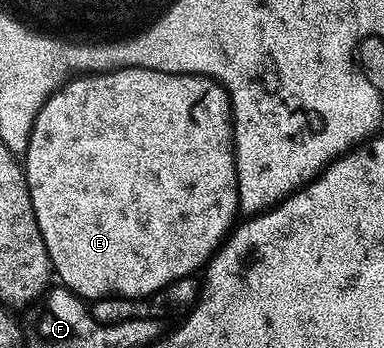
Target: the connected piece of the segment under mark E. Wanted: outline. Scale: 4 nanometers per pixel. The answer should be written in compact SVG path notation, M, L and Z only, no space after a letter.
M118 67L113 70L102 71L99 75L96 75L97 73L82 73L77 77L67 78L62 86L44 101L44 105L40 109L36 121L30 127L28 149L24 152L26 184L30 190L32 209L36 213L36 221L40 225L40 233L44 237L44 245L48 249L48 257L50 258L53 274L61 286L67 287L69 291L73 291L83 301L103 299L109 295L119 295L125 299L140 299L147 295L158 295L172 281L193 276L195 274L193 271L201 272L206 264L209 263L211 255L222 246L223 239L226 238L232 224L235 222L234 214L239 214L240 211L238 206L236 161L234 160L234 124L230 113L230 98L227 97L226 90L214 79L208 79L204 75L174 75L172 73L157 71L156 69L144 69L143 67Z

